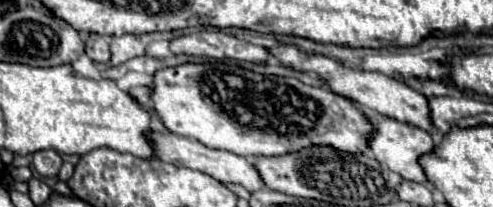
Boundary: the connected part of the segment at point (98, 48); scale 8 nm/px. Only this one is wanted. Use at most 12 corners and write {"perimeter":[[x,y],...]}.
{"perimeter":[[88,34],[86,56],[106,64],[110,60],[108,38]]}

